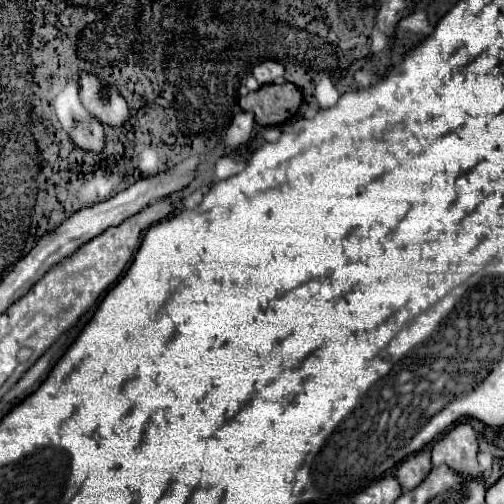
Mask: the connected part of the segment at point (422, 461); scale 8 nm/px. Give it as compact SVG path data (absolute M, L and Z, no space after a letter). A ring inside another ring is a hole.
M420 450L412 456L408 456L396 470L396 478L402 484L402 490L408 492L412 488L416 488L432 470L432 462L430 462L430 452L428 450Z

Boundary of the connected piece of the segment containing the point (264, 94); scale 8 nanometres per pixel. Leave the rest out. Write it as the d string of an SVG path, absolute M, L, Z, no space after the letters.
M290 82L278 86L268 84L256 92L248 92L240 100L240 108L252 112L260 126L282 124L284 120L292 118L302 104L302 90Z

